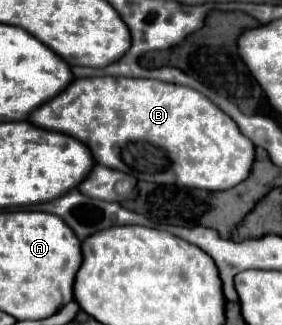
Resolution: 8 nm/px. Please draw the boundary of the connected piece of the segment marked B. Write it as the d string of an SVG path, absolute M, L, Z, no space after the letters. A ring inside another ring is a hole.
M86 77L74 79L68 89L58 97L40 105L28 121L42 125L42 129L54 129L70 137L78 137L94 155L98 165L130 173L136 179L152 181L160 185L178 185L204 191L222 191L232 189L242 183L254 163L254 145L246 139L236 127L236 123L220 111L210 99L202 93L164 83L158 79L126 79L126 77Z

